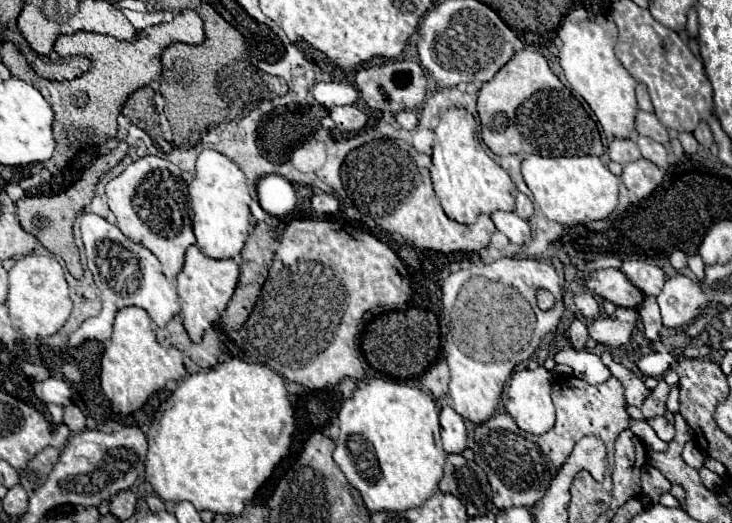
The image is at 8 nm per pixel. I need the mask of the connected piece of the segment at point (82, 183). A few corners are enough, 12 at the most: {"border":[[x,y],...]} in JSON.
{"border":[[125,154],[93,160],[81,180],[57,196],[17,202],[17,220],[73,278],[83,278],[73,222],[91,204],[95,184]]}

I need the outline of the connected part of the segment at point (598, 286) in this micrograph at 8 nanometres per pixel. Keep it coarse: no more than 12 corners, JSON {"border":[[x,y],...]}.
{"border":[[615,268],[583,283],[605,302],[639,310],[643,292]]}

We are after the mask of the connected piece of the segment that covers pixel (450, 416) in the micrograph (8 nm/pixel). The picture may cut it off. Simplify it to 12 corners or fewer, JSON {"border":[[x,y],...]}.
{"border":[[451,406],[441,408],[445,452],[467,448],[465,422]]}

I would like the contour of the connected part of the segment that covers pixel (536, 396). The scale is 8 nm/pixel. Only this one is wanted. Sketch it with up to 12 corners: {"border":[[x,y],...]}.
{"border":[[545,368],[515,372],[505,410],[517,426],[543,434],[555,424]]}

